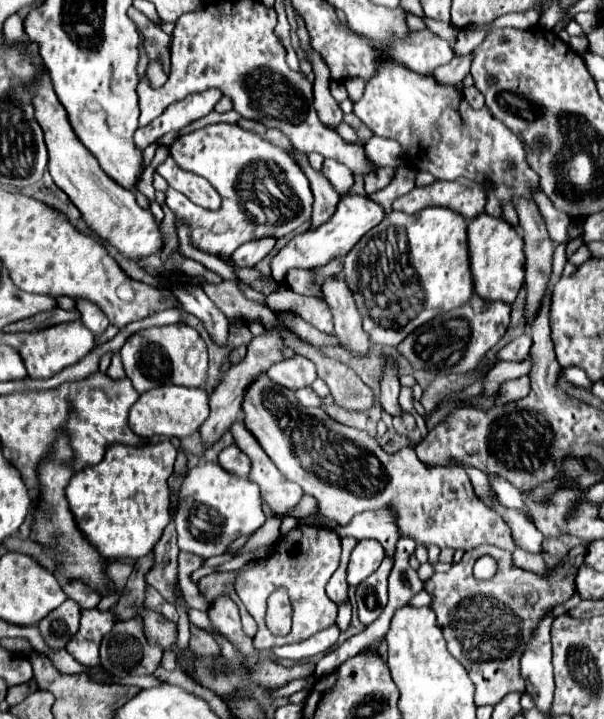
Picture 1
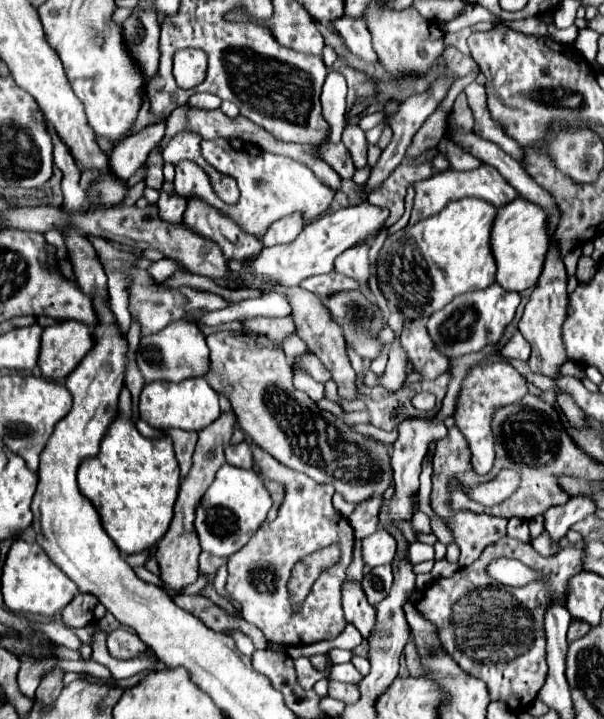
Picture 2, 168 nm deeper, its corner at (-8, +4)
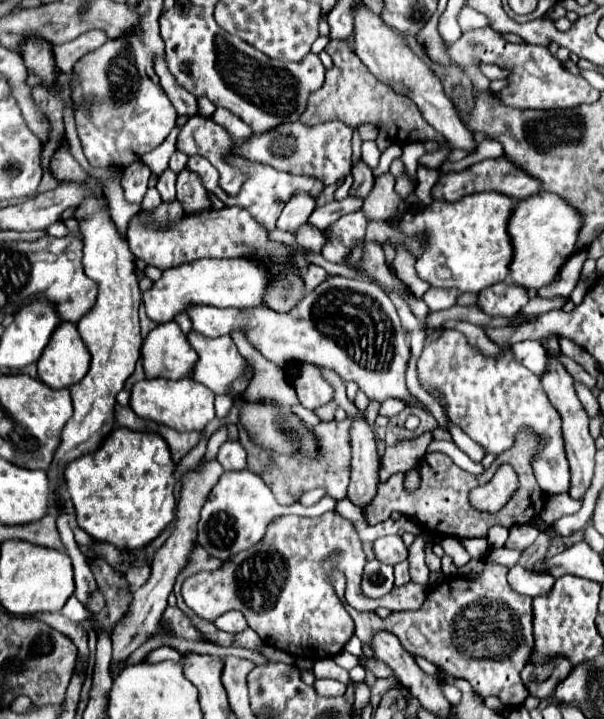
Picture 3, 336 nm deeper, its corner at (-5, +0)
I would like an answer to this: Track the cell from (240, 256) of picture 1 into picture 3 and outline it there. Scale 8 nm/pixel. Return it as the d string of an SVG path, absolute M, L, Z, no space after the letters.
M295 191L295 195L291 195L289 203L285 205L277 221L277 229L291 233L297 231L303 223L307 223L313 209L315 209L315 199L311 199L311 195L305 195L305 191Z

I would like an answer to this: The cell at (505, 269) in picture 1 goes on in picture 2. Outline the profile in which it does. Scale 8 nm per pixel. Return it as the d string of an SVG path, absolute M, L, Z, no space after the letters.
M514 199L512 203L498 209L490 231L490 245L496 261L496 283L502 289L520 293L528 287L534 287L544 265L544 255L550 245L546 213L526 199Z

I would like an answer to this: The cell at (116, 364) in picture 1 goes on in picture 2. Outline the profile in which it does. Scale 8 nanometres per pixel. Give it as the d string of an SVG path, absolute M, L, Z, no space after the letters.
M124 385L120 391L120 415L118 419L108 427L102 443L100 443L100 453L96 457L84 459L78 467L78 487L84 497L92 501L96 507L104 531L110 535L110 539L116 543L116 547L124 555L140 553L156 545L160 541L172 521L172 511L174 503L178 497L178 463L174 457L174 447L170 437L162 439L146 439L138 433L138 429L130 423L130 391Z

